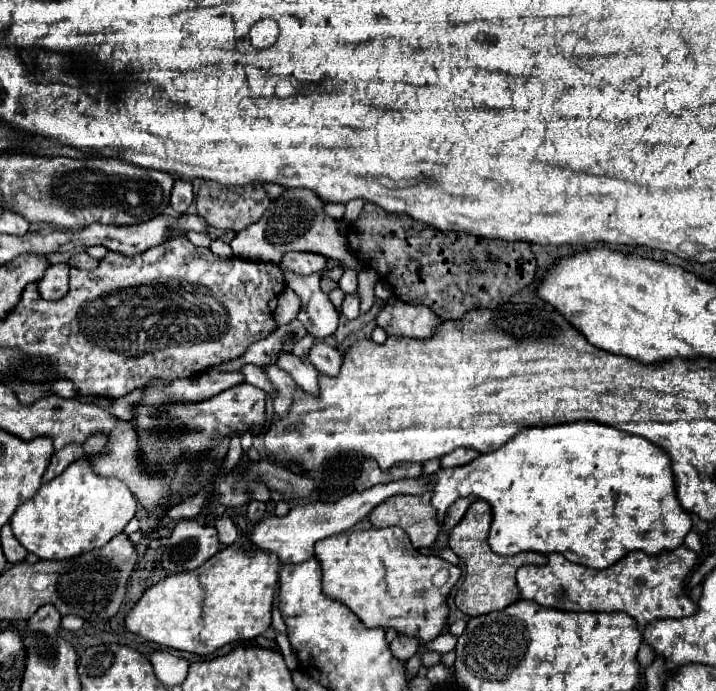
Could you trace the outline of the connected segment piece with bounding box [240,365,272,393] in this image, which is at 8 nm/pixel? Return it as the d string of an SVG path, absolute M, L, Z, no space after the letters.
M242 365L240 367L240 373L244 375L244 379L246 379L246 383L250 383L250 385L256 385L256 387L260 387L262 391L266 391L266 393L270 393L270 381L266 379L266 375L260 371L260 367L256 367L256 365Z

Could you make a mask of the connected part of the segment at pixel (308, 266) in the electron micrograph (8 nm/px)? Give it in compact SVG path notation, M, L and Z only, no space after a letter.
M288 253L282 257L284 265L298 273L298 275L312 275L312 273L322 273L328 265L328 259L324 255L316 253Z

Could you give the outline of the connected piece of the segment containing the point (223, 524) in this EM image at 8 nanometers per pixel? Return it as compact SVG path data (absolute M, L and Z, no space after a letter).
M220 517L218 523L216 523L216 529L218 529L218 535L220 535L220 541L224 545L232 545L238 537L238 531L236 531L236 525L232 523L230 517Z

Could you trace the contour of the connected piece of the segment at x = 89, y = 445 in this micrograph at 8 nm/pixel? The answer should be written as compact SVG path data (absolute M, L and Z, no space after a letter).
M96 435L96 437L91 437L88 439L88 441L86 441L83 451L89 455L92 455L94 453L100 452L105 444L106 437L104 437L104 435Z

